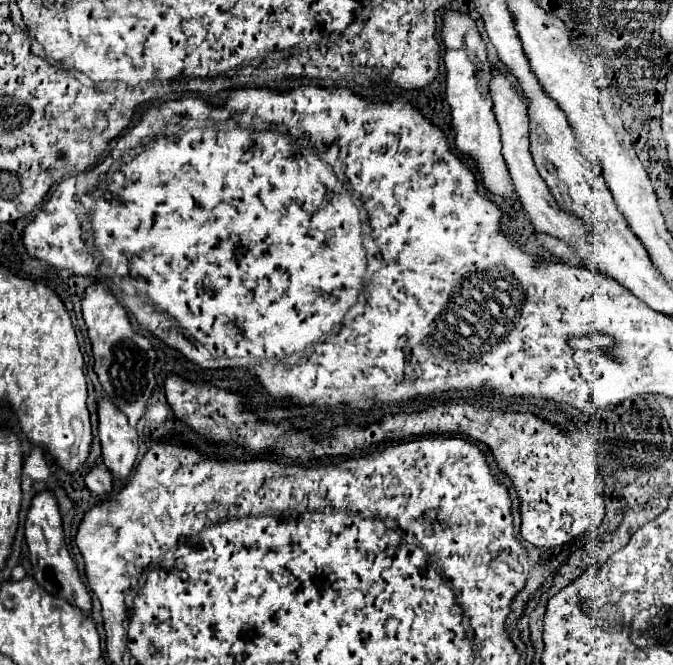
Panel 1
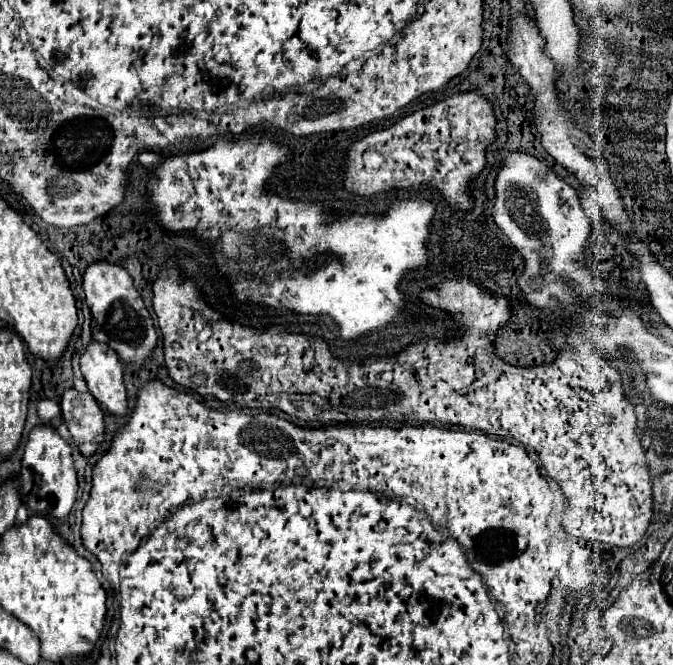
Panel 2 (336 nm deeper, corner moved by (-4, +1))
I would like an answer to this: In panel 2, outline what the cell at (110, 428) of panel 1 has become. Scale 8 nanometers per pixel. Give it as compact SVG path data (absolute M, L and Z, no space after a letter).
M92 341L86 353L80 357L80 369L98 405L106 413L124 417L128 413L128 397L122 363L116 353L108 345Z

